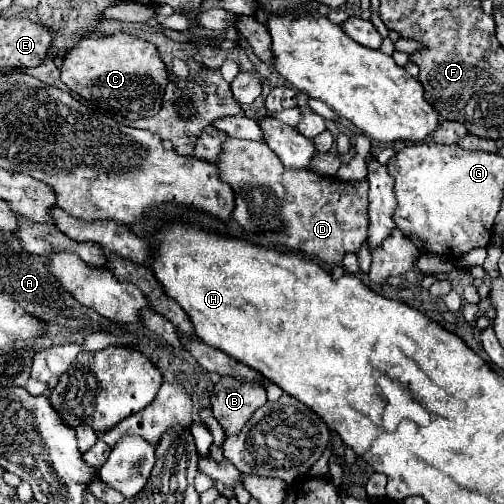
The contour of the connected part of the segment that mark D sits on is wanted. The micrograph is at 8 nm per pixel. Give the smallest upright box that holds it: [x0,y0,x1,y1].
[215,137,367,265]

